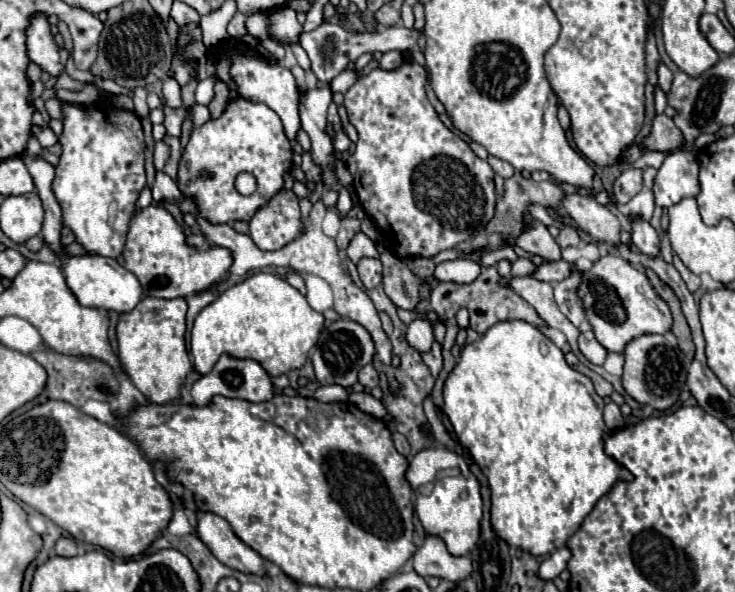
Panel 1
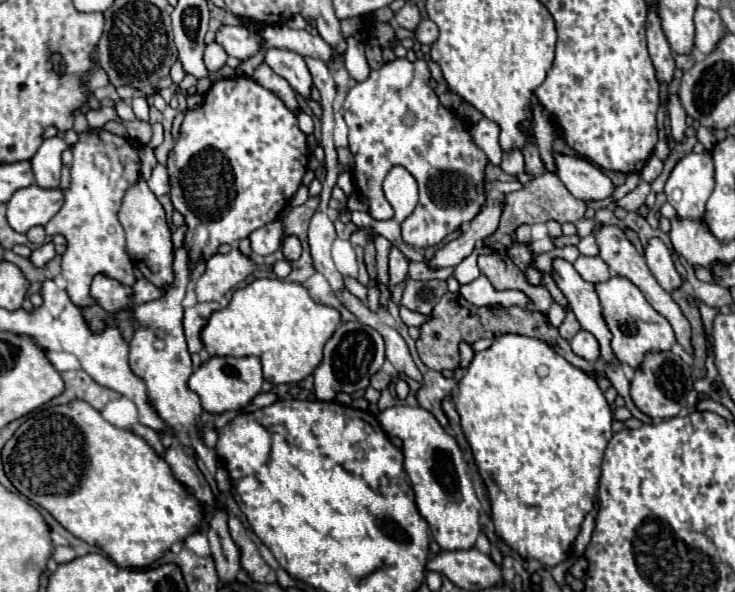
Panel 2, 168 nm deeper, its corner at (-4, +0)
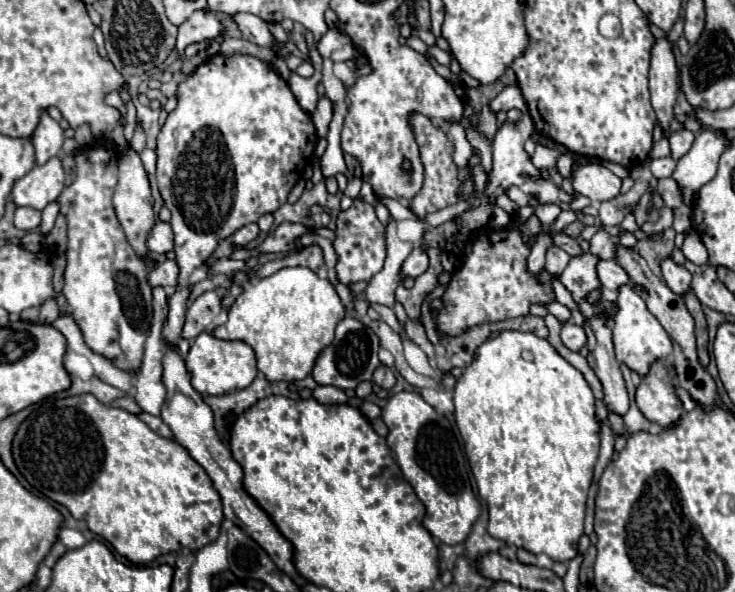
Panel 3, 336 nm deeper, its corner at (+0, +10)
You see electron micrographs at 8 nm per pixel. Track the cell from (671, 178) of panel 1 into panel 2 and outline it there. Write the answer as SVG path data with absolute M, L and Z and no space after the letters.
M688 153L672 169L664 193L668 203L676 209L680 217L700 219L704 215L704 205L714 187L714 167L712 155Z

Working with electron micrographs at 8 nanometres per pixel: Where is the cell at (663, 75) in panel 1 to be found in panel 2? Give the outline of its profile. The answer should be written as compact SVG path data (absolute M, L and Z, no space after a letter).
M670 93L668 97L668 115L672 121L672 137L674 141L684 139L684 129L686 129L686 111L678 99L678 93Z

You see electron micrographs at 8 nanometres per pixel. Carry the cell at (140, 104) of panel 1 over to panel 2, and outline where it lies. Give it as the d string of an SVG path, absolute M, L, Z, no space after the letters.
M136 97L134 101L132 101L132 109L134 109L134 115L136 115L136 119L140 119L140 121L148 121L148 101L146 101L146 97Z

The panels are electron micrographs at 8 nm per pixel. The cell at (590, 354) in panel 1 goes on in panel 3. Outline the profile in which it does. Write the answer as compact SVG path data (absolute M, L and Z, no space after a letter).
M564 323L562 331L560 331L562 343L572 349L572 351L580 351L586 345L586 333L582 327L574 325L574 323Z

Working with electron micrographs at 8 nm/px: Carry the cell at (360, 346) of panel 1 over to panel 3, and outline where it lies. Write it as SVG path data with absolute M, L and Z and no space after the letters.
M348 315L346 319L342 319L338 323L332 345L328 345L320 353L320 357L312 369L312 377L318 385L334 385L338 389L356 389L358 383L370 381L372 373L380 365L378 347L380 347L380 343L378 343L378 337L372 333L372 329L368 329L358 319Z

